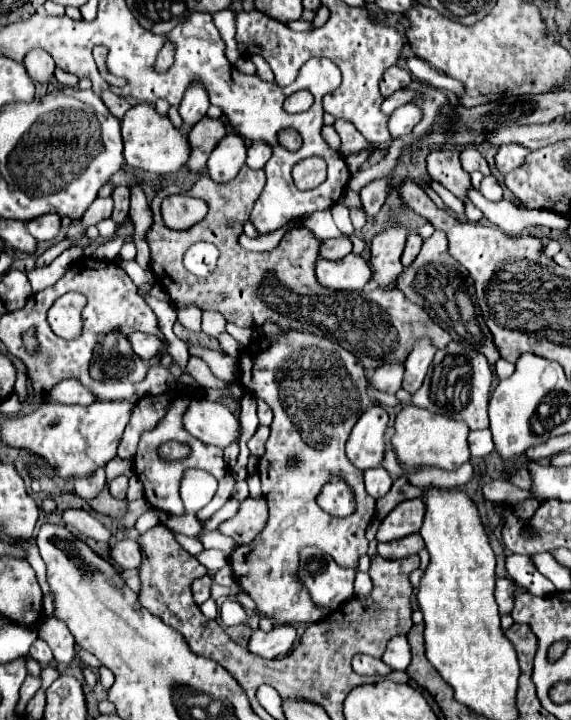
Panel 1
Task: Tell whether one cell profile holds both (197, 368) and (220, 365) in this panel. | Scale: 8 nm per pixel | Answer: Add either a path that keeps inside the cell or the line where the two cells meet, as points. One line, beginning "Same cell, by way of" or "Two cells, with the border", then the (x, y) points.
Two cells, with the border (191, 356), (196, 356), (204, 360), (208, 364), (212, 373), (217, 378), (229, 384)

